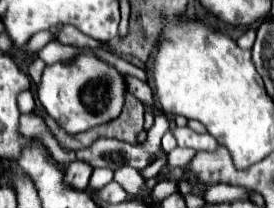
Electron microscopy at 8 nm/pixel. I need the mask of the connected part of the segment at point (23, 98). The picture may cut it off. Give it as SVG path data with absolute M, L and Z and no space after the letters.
M30 90L20 92L20 96L18 96L18 106L20 106L20 112L22 112L22 114L30 114L30 112L34 110L36 102L34 102L34 96L32 96Z

